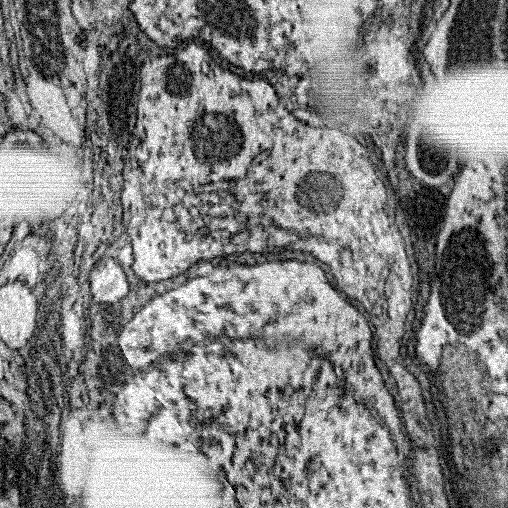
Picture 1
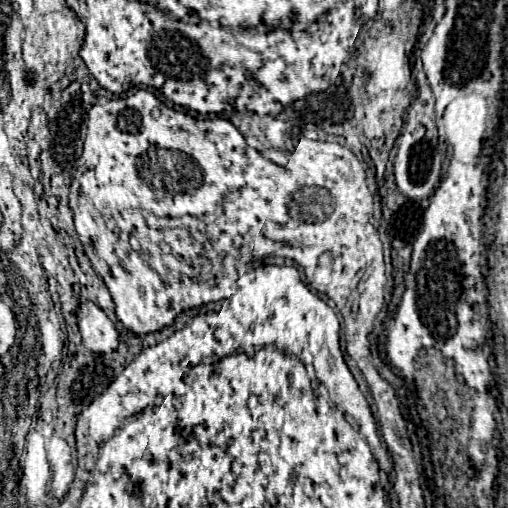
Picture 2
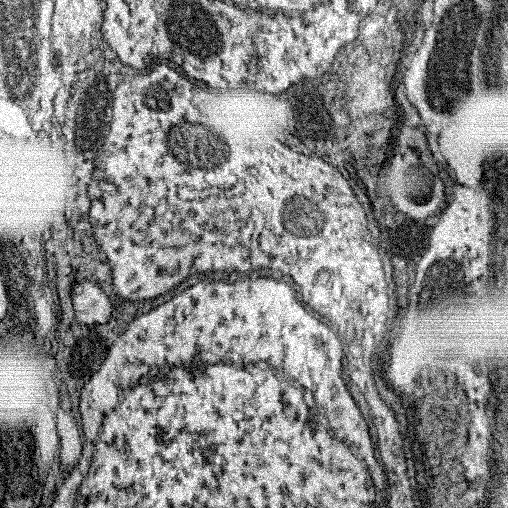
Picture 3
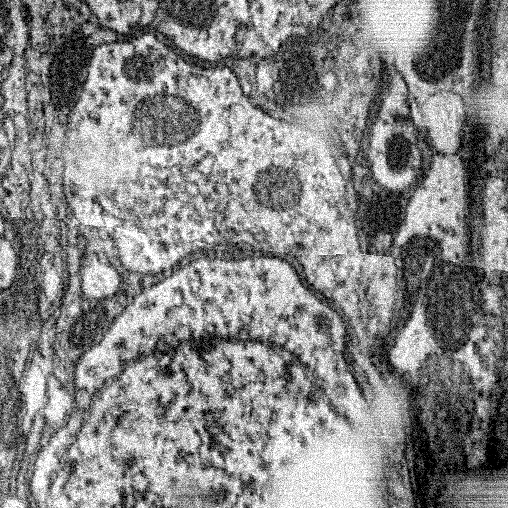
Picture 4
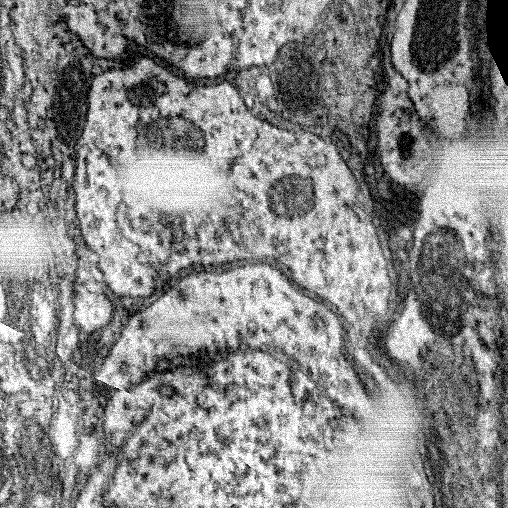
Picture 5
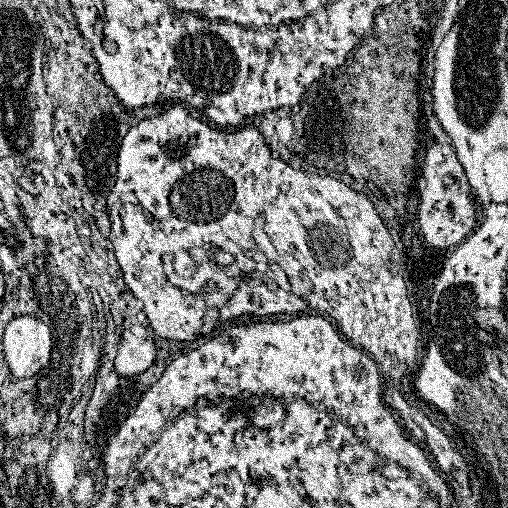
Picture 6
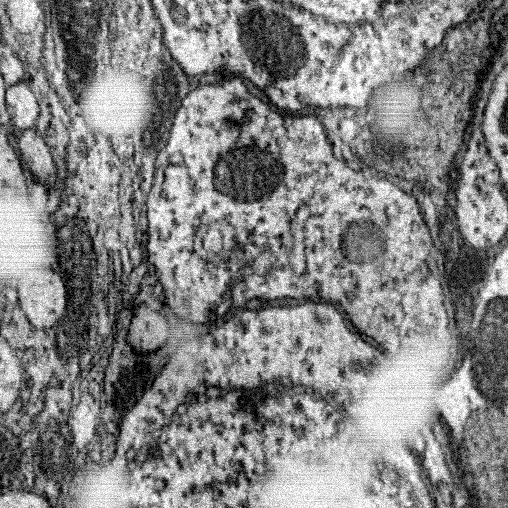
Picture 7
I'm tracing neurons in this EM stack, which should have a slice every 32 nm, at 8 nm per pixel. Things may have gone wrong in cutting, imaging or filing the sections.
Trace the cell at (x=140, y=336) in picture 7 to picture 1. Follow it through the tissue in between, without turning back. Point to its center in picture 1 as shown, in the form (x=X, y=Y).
(x=109, y=285)

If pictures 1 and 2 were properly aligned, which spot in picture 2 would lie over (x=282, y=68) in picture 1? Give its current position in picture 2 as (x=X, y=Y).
(x=249, y=108)

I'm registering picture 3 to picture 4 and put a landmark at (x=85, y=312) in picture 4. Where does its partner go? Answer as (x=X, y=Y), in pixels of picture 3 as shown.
(x=80, y=342)

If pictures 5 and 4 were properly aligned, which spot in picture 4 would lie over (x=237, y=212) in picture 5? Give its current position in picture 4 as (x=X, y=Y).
(x=220, y=197)

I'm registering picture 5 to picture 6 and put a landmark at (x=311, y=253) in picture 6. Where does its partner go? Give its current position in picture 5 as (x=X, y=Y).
(x=269, y=204)

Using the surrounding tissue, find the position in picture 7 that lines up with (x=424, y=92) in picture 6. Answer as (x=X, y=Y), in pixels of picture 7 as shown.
(x=477, y=108)

